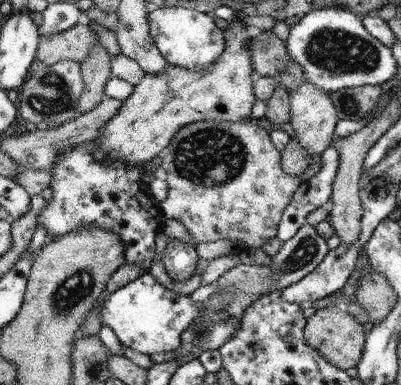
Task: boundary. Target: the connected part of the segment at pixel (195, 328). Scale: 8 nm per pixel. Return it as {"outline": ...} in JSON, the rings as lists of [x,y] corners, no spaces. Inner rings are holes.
{"outline":[[[307,223],[299,228],[291,240],[287,240],[283,244],[279,253],[271,258],[271,264],[257,266],[255,263],[239,263],[231,268],[216,281],[217,284],[220,284],[221,289],[215,294],[211,294],[203,302],[203,308],[197,314],[197,320],[193,320],[193,324],[189,324],[189,328],[181,334],[181,344],[174,353],[177,356],[193,354],[193,356],[199,357],[205,350],[218,350],[239,330],[241,316],[247,306],[251,306],[255,300],[259,300],[261,296],[265,296],[273,290],[283,291],[287,286],[305,278],[321,264],[329,251],[325,238],[317,232],[315,226]]]}

